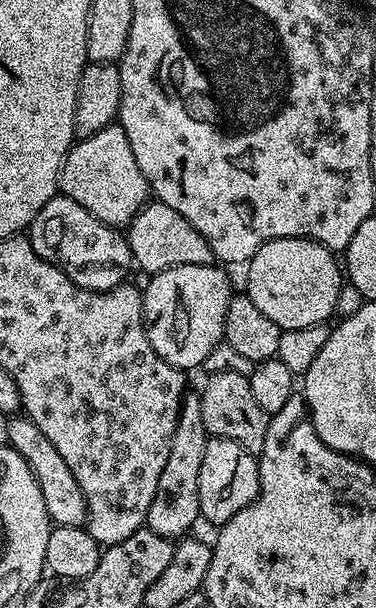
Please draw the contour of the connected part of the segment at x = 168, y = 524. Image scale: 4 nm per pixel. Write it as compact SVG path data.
M185 394L174 429L174 437L170 441L170 457L166 457L166 469L162 469L162 477L158 477L158 493L154 493L154 501L150 501L147 530L176 541L187 536L196 519L201 518L198 473L202 469L202 453L206 453L209 438L208 430L202 425L199 394Z

